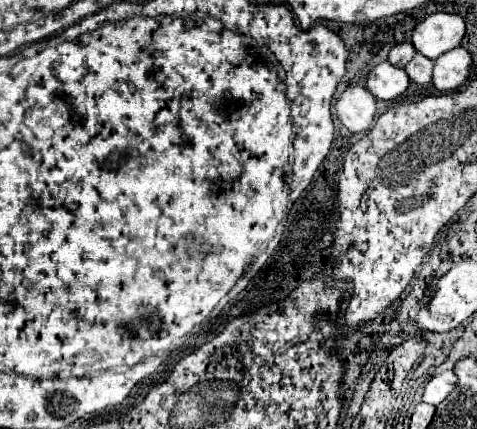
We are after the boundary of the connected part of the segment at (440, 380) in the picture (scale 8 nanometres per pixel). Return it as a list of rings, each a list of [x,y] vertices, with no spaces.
[[[452,370],[448,372],[442,372],[438,376],[434,376],[428,384],[426,384],[426,390],[424,390],[424,396],[422,400],[432,404],[432,406],[438,406],[450,392],[452,388],[456,386],[456,374]]]

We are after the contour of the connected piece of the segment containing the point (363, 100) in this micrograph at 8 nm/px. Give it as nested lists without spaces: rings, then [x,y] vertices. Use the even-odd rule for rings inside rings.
[[[352,86],[336,100],[336,116],[350,132],[368,132],[376,118],[376,98],[362,86]]]

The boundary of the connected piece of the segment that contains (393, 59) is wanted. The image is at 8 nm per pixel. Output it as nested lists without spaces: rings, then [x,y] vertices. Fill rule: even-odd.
[[[402,42],[402,44],[396,44],[396,46],[390,50],[388,60],[390,60],[390,64],[394,64],[394,66],[398,66],[398,68],[404,68],[404,66],[414,58],[414,54],[416,54],[414,46],[412,46],[410,42]]]

